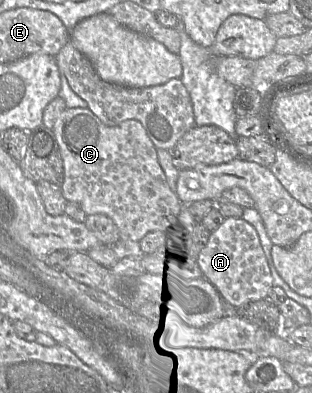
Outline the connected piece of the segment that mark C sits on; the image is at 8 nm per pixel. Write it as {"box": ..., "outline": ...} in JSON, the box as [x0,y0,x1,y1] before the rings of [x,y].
{"box":[52,108,185,242],"outline":[[[67,108],[56,121],[52,131],[54,132],[59,144],[61,156],[64,162],[64,181],[60,188],[67,201],[77,203],[87,215],[101,213],[109,216],[119,229],[120,240],[139,242],[148,233],[163,236],[179,228],[179,220],[181,214],[185,210],[185,205],[169,187],[165,173],[158,160],[158,149],[148,136],[144,126],[139,121],[129,119],[123,121],[119,125],[108,126],[103,123],[89,108]]]}

